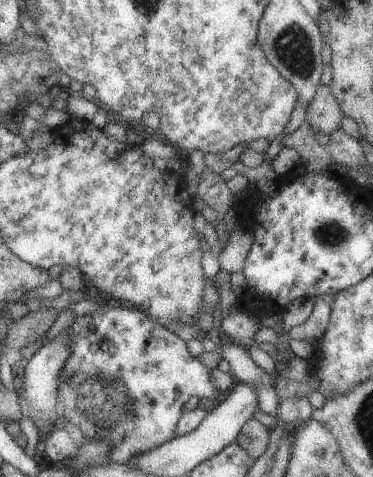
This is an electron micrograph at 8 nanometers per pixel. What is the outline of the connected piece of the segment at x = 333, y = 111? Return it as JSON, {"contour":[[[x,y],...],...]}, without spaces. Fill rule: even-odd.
{"contour":[[[320,85],[306,111],[306,119],[311,127],[331,134],[334,129],[339,129],[343,117],[344,113],[330,86]]]}

